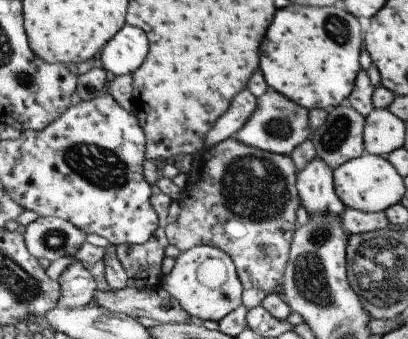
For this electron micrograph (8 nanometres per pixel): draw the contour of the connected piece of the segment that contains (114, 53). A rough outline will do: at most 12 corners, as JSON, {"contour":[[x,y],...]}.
{"contour":[[126,25],[97,62],[115,76],[133,75],[150,54],[150,37]]}

